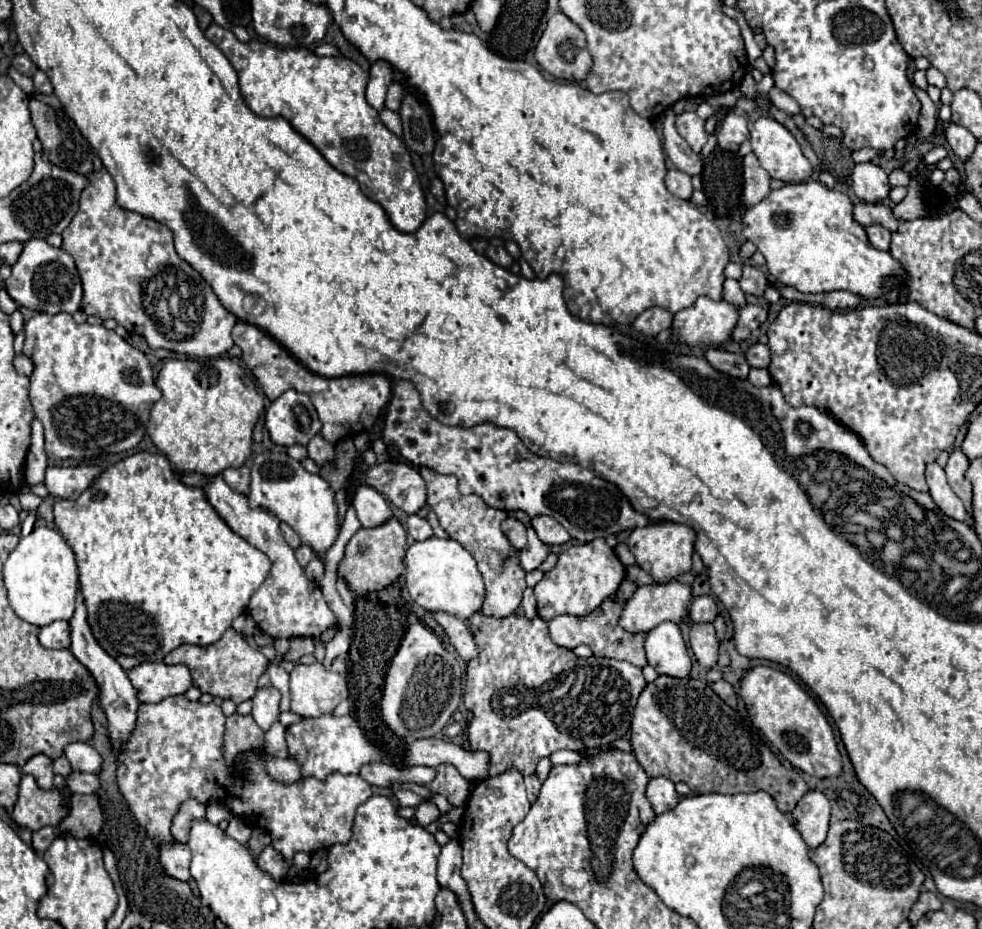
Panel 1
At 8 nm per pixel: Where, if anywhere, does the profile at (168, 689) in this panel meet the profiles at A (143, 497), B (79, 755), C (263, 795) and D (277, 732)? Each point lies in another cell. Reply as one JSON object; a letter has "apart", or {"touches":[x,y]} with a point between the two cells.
{"A":{"touches":[145,661]},"B":"apart","C":{"touches":[162,699]},"D":"apart"}

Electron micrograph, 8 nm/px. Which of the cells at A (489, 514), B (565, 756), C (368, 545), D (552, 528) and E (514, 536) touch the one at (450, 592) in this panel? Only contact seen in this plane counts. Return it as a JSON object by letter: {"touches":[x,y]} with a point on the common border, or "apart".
{"A":{"touches":[476,566]},"B":"apart","C":{"touches":[402,559]},"D":"apart","E":"apart"}

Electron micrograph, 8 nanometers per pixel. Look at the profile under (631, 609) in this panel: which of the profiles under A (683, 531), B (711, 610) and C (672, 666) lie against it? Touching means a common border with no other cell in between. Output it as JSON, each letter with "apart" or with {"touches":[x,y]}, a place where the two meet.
{"A":{"touches":[665,583]},"B":{"touches":[688,607]},"C":{"touches":[661,622]}}

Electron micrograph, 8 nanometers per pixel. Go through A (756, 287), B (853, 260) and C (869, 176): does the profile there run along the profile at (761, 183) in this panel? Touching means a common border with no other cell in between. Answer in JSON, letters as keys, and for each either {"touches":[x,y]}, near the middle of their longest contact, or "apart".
{"A":"apart","B":{"touches":[761,200]},"C":"apart"}

